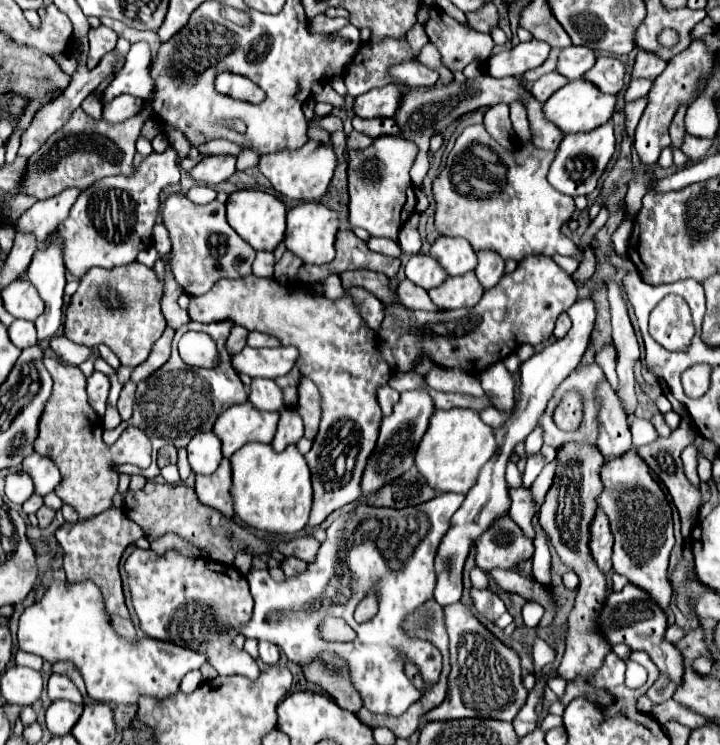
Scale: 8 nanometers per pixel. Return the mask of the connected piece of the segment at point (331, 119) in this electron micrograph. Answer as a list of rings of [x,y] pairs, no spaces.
[[[325,116],[325,118],[316,119],[308,122],[308,126],[323,126],[323,129],[327,130],[329,134],[333,134],[333,132],[337,132],[337,130],[341,130],[343,128],[343,122],[341,122],[341,118],[337,118],[337,116]]]

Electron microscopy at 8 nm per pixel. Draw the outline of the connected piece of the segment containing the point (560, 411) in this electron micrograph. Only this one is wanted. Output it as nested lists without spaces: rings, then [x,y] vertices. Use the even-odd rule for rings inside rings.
[[[577,392],[565,394],[561,404],[555,410],[555,424],[565,422],[565,430],[577,430],[581,416],[583,415],[583,399]]]

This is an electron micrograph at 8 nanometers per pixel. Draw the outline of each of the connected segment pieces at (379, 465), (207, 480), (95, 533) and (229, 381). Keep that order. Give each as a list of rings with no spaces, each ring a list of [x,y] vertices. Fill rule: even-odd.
[[[413,390],[413,392],[401,394],[391,416],[385,416],[381,422],[375,452],[371,452],[371,456],[367,460],[367,470],[363,470],[361,496],[377,492],[379,488],[383,488],[391,480],[399,478],[403,472],[407,472],[407,468],[413,466],[417,444],[429,426],[431,414],[433,414],[433,400],[425,390]]]
[[[223,458],[219,468],[209,476],[195,478],[195,492],[201,504],[215,508],[227,518],[233,518],[233,502],[231,502],[231,466],[229,460]]]
[[[111,508],[107,512],[101,512],[85,522],[75,524],[63,524],[57,530],[57,542],[63,548],[63,568],[67,572],[67,582],[81,582],[81,580],[93,580],[105,598],[105,608],[109,614],[119,614],[123,618],[129,618],[123,588],[121,588],[121,576],[119,576],[119,560],[125,548],[139,540],[143,534],[141,526],[135,524],[125,516],[123,510]]]
[[[225,320],[223,324],[189,322],[181,328],[177,328],[175,340],[173,340],[173,354],[171,354],[169,362],[165,362],[159,370],[155,370],[147,380],[141,380],[137,384],[131,420],[121,422],[115,430],[103,432],[103,442],[107,446],[111,446],[127,426],[137,426],[143,432],[151,432],[151,444],[153,444],[155,454],[165,444],[173,444],[175,448],[185,448],[189,444],[191,436],[195,436],[197,432],[211,432],[219,414],[223,414],[229,406],[247,402],[247,392],[243,388],[243,382],[239,380],[237,372],[233,370],[233,366],[229,362],[229,354],[225,350],[225,340],[233,326],[235,324],[231,324],[231,320]],[[187,330],[207,332],[215,340],[217,352],[219,352],[219,364],[215,368],[189,368],[179,358],[177,342]]]

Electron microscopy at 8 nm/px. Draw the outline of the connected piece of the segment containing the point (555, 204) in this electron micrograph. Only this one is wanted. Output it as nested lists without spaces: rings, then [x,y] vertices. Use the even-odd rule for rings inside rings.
[[[483,124],[467,126],[457,138],[445,170],[433,182],[435,198],[435,228],[443,236],[461,236],[465,238],[475,252],[493,250],[503,260],[523,260],[525,256],[575,256],[577,246],[561,232],[563,224],[575,212],[575,202],[571,196],[561,194],[547,182],[547,172],[555,154],[539,150],[533,144],[517,146],[515,152],[507,152],[499,146],[485,130]]]

